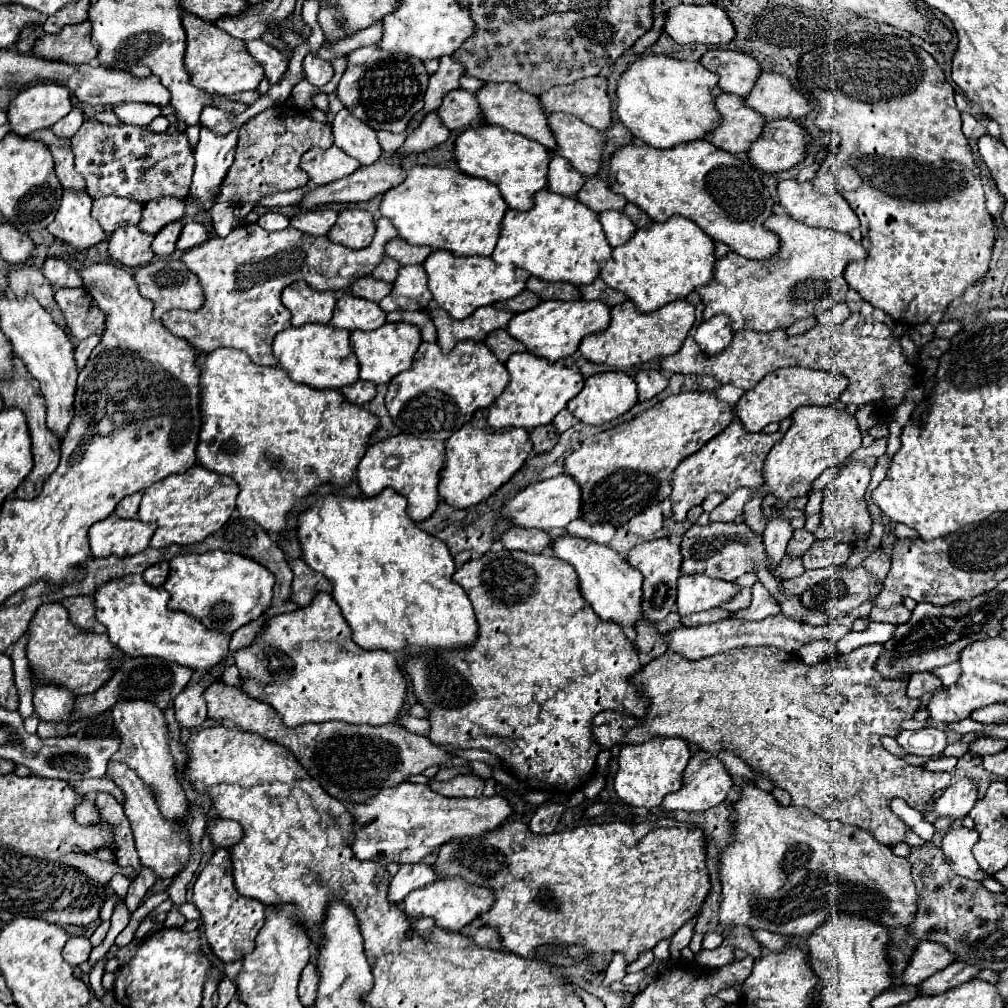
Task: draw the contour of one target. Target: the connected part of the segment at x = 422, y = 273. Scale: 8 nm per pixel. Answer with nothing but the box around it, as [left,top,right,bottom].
[380,266,432,312]

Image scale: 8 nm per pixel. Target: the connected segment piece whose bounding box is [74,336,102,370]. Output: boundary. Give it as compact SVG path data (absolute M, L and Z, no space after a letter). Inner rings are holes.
M90 336L90 338L86 338L86 340L82 340L78 346L76 346L76 350L74 350L74 356L76 356L76 366L78 366L78 370L82 370L84 366L86 366L86 362L88 362L88 356L90 356L90 352L100 344L100 336Z

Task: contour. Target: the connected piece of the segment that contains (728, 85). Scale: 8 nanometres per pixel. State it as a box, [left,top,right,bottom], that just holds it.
[700,50,760,96]

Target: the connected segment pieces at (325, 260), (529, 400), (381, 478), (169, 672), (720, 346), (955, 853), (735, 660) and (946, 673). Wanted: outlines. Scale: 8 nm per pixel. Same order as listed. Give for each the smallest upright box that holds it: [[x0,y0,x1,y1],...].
[[162,218,398,366],[488,354,584,430],[358,434,444,524],[72,656,192,718],[694,314,732,356],[942,826,992,882],[592,644,952,848],[932,662,960,686]]

